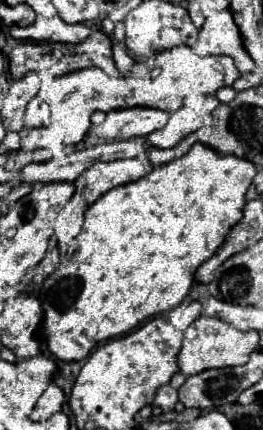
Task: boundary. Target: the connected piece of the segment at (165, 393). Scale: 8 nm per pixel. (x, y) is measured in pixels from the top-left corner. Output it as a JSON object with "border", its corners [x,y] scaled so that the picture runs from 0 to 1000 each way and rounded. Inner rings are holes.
{"border":[[[616,895],[616,900],[593,909],[578,937],[601,942],[601,947],[616,947],[624,956],[654,951],[662,937],[669,937],[669,905],[654,905],[646,895]]]}

